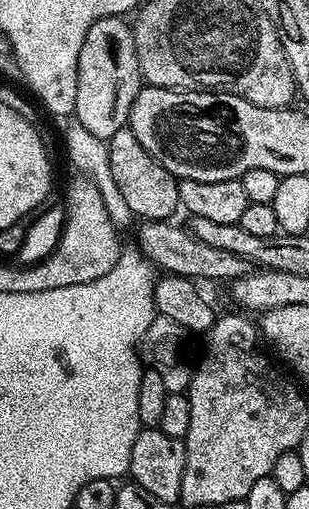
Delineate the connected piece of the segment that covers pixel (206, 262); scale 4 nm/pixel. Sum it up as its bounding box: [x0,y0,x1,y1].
[136,221,249,281]

